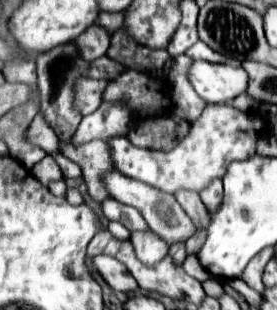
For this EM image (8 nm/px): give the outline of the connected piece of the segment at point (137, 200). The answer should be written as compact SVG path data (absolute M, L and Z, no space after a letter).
M109 172L105 176L105 184L111 192L111 196L127 206L133 206L137 208L145 222L149 224L149 228L159 236L163 238L169 246L171 244L177 244L177 242L187 242L193 234L195 234L195 224L191 222L191 218L185 214L185 210L179 206L179 202L175 200L175 196L171 194L165 194L153 186L147 186L145 182L137 182L133 178L125 178L121 172Z

